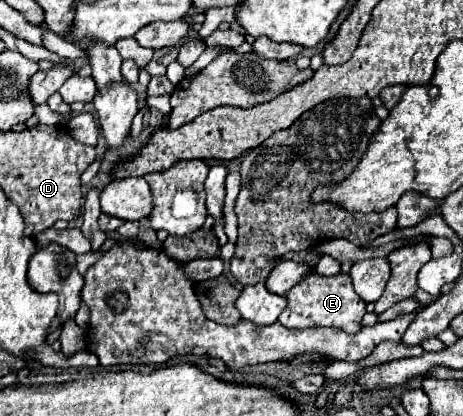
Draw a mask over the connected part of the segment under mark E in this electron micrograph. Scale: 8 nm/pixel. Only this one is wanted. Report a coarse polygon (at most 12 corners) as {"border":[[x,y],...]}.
{"border":[[309,274],[283,326],[357,334],[365,302],[347,274]]}

